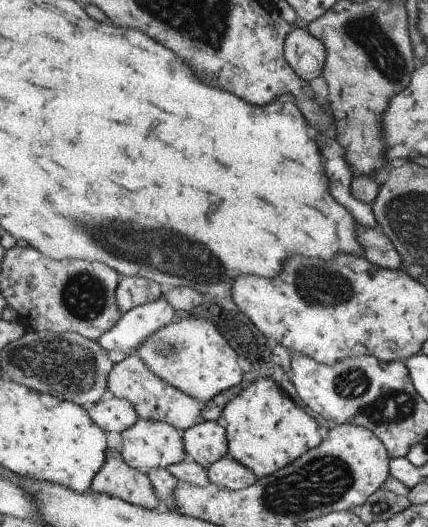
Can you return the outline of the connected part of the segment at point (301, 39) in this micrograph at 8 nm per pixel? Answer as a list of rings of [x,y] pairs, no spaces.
[[[303,24],[294,28],[285,44],[285,57],[292,69],[307,82],[321,76],[326,60],[323,44]]]

